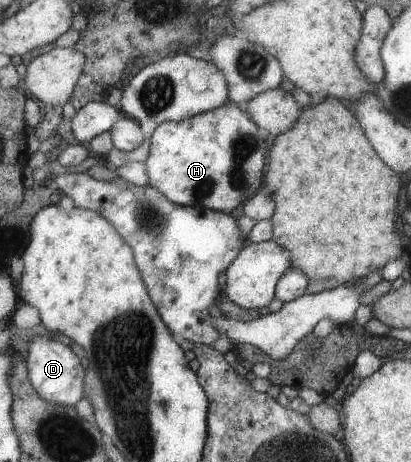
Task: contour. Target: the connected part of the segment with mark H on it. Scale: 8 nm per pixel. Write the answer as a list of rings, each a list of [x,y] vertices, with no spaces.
[[[230,101],[212,111],[192,116],[191,119],[166,121],[158,126],[150,138],[150,151],[144,162],[148,186],[156,188],[174,204],[230,214],[255,196],[258,186],[262,184],[262,166],[272,140],[273,137],[255,124],[244,107]]]

